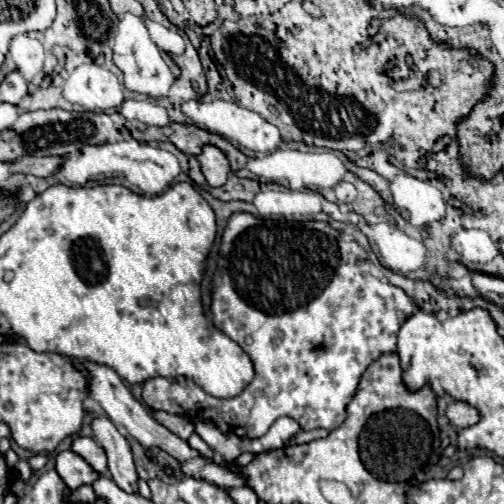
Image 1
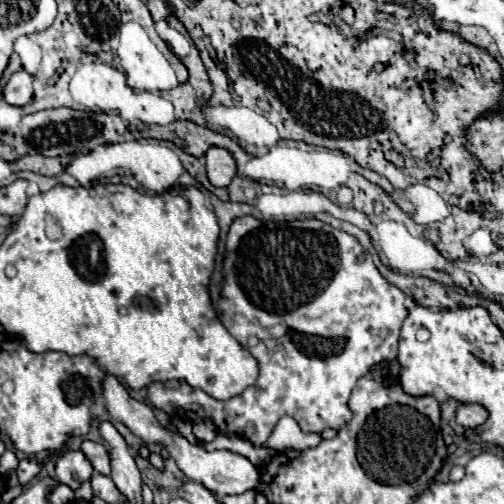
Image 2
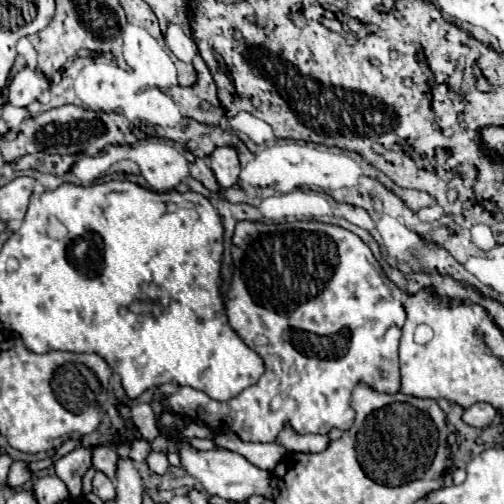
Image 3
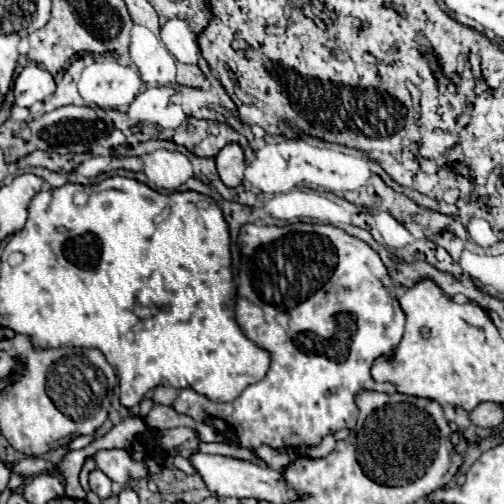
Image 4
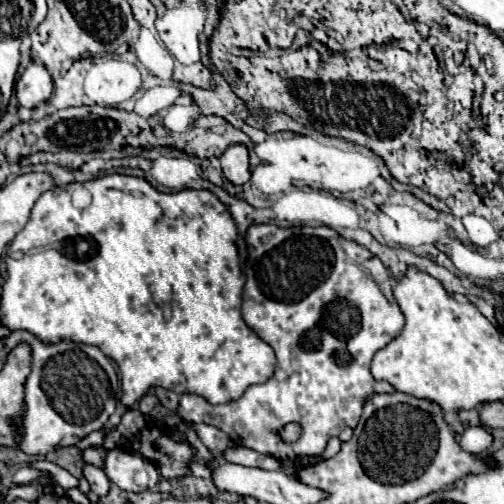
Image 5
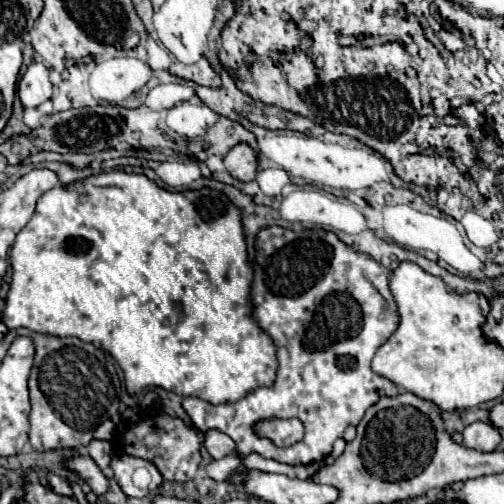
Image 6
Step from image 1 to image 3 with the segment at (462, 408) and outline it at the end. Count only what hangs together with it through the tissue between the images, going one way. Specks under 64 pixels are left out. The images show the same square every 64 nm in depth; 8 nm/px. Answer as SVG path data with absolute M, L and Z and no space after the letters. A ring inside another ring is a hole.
M484 402L466 408L464 414L462 414L462 420L468 426L474 426L474 428L486 428L486 426L492 424L494 418L496 418L496 410L490 404L484 404Z

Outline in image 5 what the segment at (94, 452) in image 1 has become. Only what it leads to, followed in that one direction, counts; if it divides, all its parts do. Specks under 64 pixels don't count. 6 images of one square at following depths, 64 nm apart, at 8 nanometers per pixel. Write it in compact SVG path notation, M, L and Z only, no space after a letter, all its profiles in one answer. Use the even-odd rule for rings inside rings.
M122 448L106 452L102 470L118 488L126 492L150 490L158 484L160 478L158 468L150 460L144 460L142 456L136 456Z

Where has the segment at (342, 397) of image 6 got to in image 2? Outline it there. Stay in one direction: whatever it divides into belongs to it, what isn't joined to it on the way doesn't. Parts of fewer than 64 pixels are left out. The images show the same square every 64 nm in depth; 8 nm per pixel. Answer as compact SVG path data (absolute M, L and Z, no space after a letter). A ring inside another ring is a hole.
M242 216L240 220L234 220L232 228L228 232L228 238L226 238L226 254L224 254L224 268L222 268L222 272L224 272L224 282L222 282L220 298L216 302L216 310L218 310L218 316L220 316L220 322L224 324L224 328L256 358L258 368L260 368L260 376L258 376L256 384L248 386L240 396L234 396L232 400L222 402L222 400L214 400L212 396L208 396L206 392L202 392L198 388L192 390L192 386L188 386L184 382L178 388L170 388L164 382L156 382L156 384L148 386L148 402L154 408L164 410L168 416L180 416L180 418L186 418L190 422L194 422L194 414L200 420L208 420L210 418L220 434L238 434L240 438L250 440L254 446L260 446L270 436L270 432L274 430L278 418L282 418L284 414L292 416L300 424L300 428L304 432L320 434L324 428L340 430L348 422L348 418L350 418L348 398L350 398L352 388L356 386L356 380L362 378L376 362L394 360L396 354L398 354L400 326L402 326L404 318L408 316L404 292L400 288L396 288L394 284L388 284L384 280L384 276L374 266L372 256L362 248L362 244L354 236L350 236L350 234L346 234L342 230L336 230L336 228L316 220L316 218L296 220L296 222L262 222L262 220L256 220L254 216Z

